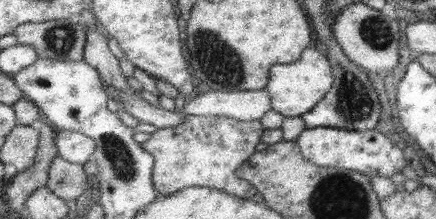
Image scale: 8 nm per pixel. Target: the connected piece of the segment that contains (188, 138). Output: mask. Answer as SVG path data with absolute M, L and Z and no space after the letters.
M187 115L176 127L156 129L151 138L142 142L141 146L155 156L155 188L161 197L172 195L187 187L211 187L230 195L250 199L259 191L253 183L238 177L237 171L257 152L256 147L261 143L264 133L265 129L259 120L240 121L226 116Z

